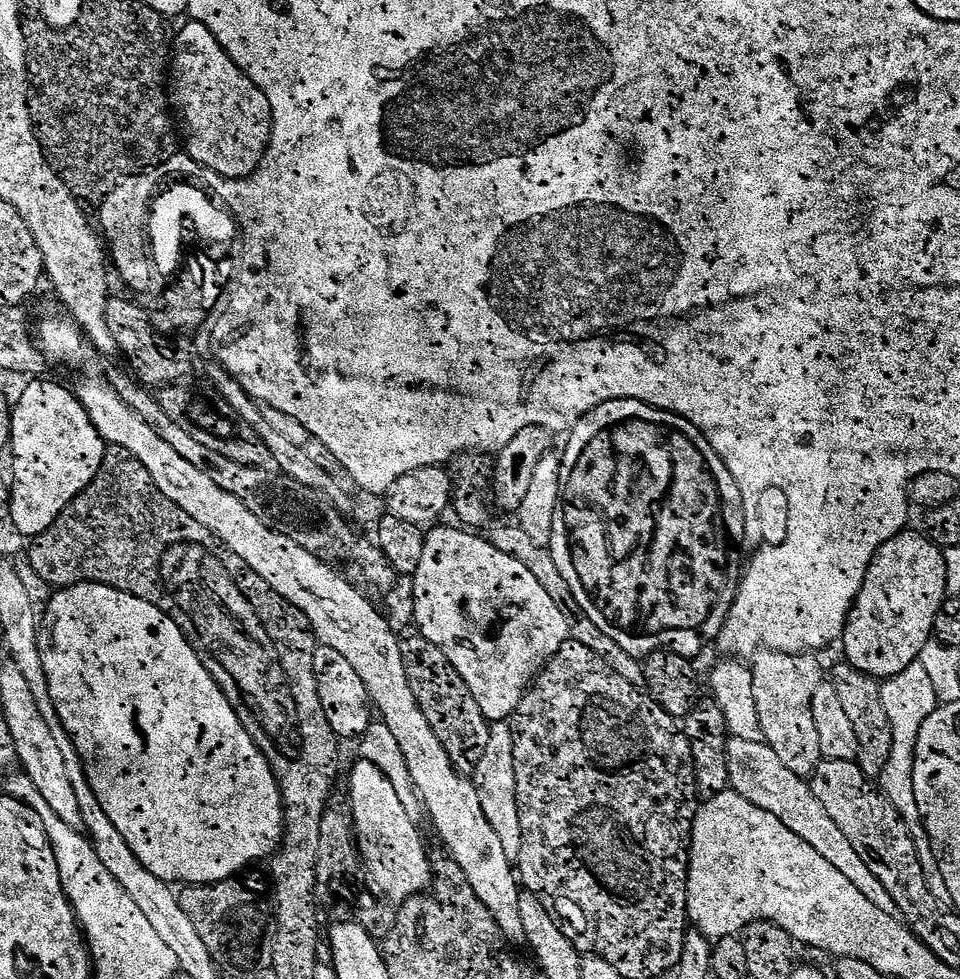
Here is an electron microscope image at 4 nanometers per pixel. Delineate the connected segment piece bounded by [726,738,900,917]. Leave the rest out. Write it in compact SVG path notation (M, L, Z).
M729 739L728 742L728 766L726 775L730 783L731 791L742 794L746 802L754 802L766 814L774 814L782 826L794 830L798 834L800 844L806 846L809 844L813 853L819 853L826 861L834 866L834 870L840 871L848 881L855 886L862 894L866 896L877 907L879 912L885 912L894 917L900 916L898 906L890 894L886 894L886 886L874 878L874 873L870 871L870 866L862 862L862 854L854 850L850 838L838 830L838 825L834 823L834 818L826 814L826 806L814 798L814 790L807 779L794 774L794 770L789 770L774 754L774 750L765 744L763 739L756 740L736 740Z

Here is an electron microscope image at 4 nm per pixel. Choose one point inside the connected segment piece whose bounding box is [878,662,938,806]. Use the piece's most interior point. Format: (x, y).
(909, 698)

